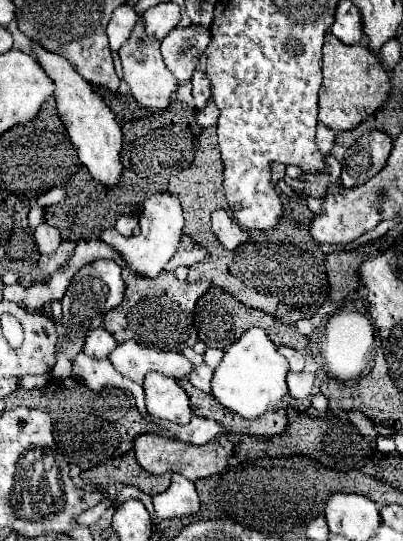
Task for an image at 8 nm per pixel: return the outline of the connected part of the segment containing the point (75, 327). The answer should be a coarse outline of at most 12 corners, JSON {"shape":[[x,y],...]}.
{"shape":[[111,259],[81,267],[63,297],[53,377],[69,377],[85,333],[123,301]]}

